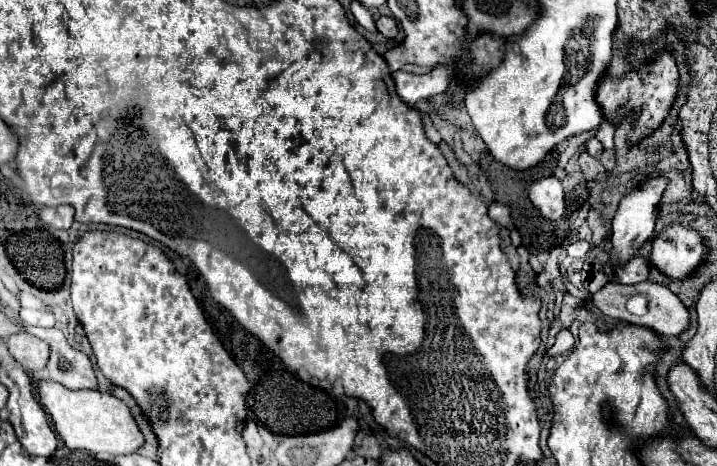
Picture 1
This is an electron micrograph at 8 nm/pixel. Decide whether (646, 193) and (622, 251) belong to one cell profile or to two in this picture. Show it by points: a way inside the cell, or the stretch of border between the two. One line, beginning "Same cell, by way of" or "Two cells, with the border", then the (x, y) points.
Same cell, by way of (627, 238)

